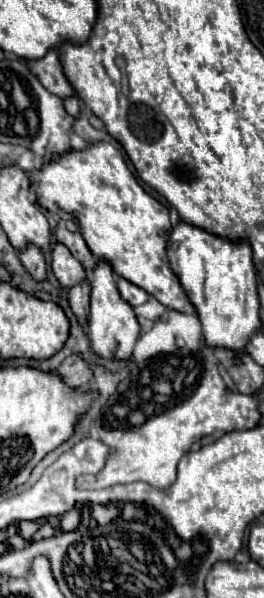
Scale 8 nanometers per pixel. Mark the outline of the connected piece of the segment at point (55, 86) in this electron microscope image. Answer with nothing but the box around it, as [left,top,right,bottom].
[24,50,74,98]

